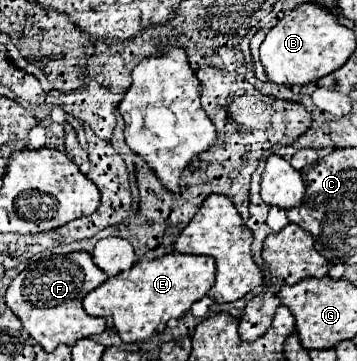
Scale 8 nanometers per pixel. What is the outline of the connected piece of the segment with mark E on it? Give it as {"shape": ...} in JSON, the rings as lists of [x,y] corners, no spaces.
{"shape":[[[171,252],[155,260],[141,260],[133,268],[119,272],[117,276],[107,278],[99,288],[89,292],[83,298],[83,308],[91,316],[109,316],[113,318],[113,324],[121,336],[123,342],[137,342],[137,340],[147,340],[159,330],[159,324],[167,324],[171,318],[181,318],[193,302],[201,300],[209,288],[215,282],[215,258],[209,256],[191,256],[191,254],[179,254]]]}

